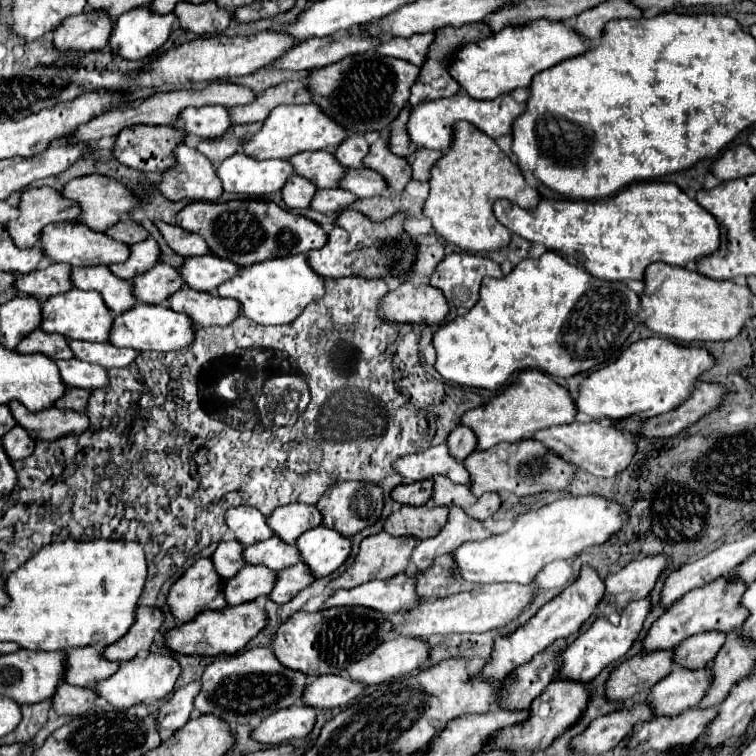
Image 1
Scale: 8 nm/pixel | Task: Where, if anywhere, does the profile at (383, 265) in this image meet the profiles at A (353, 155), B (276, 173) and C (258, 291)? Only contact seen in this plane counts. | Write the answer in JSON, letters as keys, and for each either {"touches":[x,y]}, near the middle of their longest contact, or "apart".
{"A":"apart","B":"apart","C":{"touches":[314,268]}}

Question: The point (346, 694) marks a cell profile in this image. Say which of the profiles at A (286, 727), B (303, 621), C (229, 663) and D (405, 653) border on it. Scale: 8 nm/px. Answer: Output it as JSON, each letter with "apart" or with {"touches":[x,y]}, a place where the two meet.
{"A":{"touches":[311,705]},"B":{"touches":[328,673]},"C":{"touches":[305,689]},"D":{"touches":[356,679]}}

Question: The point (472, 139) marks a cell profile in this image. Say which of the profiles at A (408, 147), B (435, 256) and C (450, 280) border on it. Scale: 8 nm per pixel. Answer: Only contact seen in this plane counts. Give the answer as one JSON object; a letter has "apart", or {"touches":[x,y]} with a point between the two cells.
{"A":"apart","B":{"touches":[442,237]},"C":{"touches":[468,251]}}

